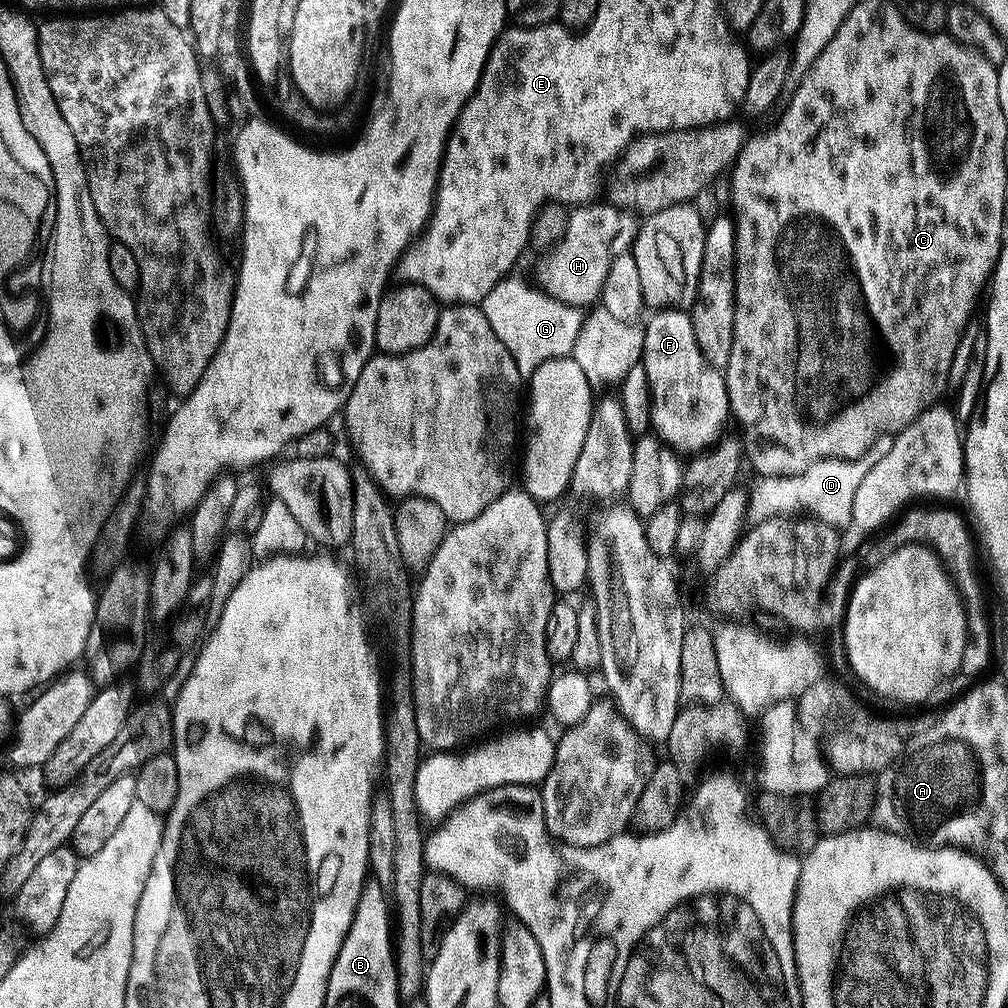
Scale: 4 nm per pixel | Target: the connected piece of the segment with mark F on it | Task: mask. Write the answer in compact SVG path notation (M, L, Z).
M679 307L662 308L651 313L648 324L643 325L644 351L642 363L645 366L648 379L649 406L651 408L650 428L669 448L677 453L696 454L707 450L721 439L725 431L724 423L729 423L730 409L728 407L728 387L724 381L721 369L705 360L702 350L696 341L692 329L692 318L687 311Z

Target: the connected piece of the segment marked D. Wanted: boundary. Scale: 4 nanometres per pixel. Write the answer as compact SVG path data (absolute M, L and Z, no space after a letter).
M879 436L858 458L853 460L819 460L793 476L766 476L748 492L747 519L752 522L772 516L811 514L831 528L844 530L852 523L854 494L871 469L889 453L892 436Z

